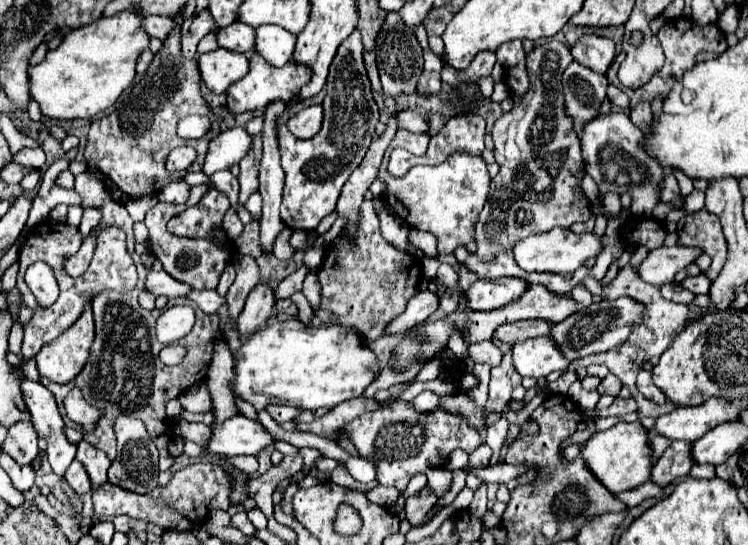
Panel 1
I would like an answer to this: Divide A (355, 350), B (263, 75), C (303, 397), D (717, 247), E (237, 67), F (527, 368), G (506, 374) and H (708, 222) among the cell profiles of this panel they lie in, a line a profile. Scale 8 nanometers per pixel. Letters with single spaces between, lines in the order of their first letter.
A C
B
D H
E
F
G

